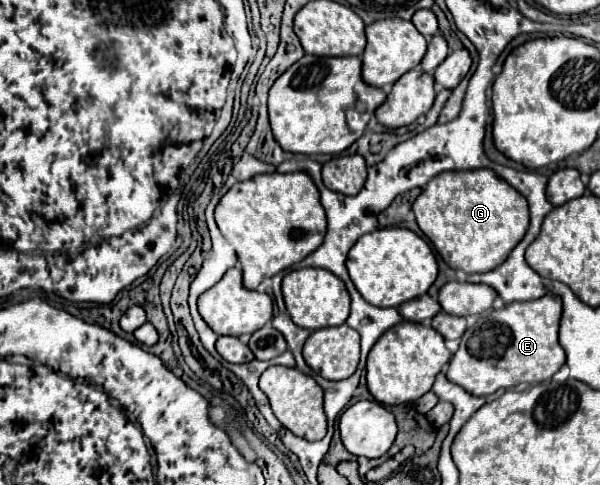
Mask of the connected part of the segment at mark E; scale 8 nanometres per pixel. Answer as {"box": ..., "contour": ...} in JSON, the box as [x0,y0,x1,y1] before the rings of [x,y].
{"box":[447,294,565,396],"contour":[[[545,294],[481,314],[461,336],[459,350],[449,362],[447,378],[473,396],[493,394],[499,388],[511,388],[523,382],[537,384],[549,380],[565,364],[565,352],[557,342],[561,310],[561,300]]]}

